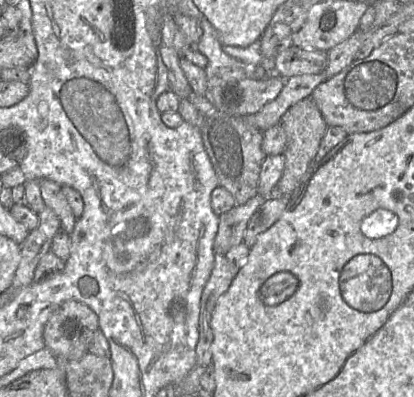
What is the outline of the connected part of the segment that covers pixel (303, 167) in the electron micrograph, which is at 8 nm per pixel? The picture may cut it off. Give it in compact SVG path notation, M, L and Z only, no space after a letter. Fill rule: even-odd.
M311 96L290 107L282 117L280 123L287 137L284 150L285 166L283 175L275 188L273 196L292 198L298 195L298 190L304 181L304 177L309 172L314 160L316 160L319 146L328 125Z

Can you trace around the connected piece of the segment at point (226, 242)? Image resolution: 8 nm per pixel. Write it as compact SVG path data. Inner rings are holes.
M257 194L243 205L238 205L219 216L219 228L214 240L214 253L223 254L244 241L249 219L266 198Z

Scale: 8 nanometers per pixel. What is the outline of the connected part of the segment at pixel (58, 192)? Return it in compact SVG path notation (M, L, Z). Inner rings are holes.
M48 179L40 182L40 191L47 207L52 209L60 221L60 231L71 234L74 230L77 218L62 192L62 186Z

